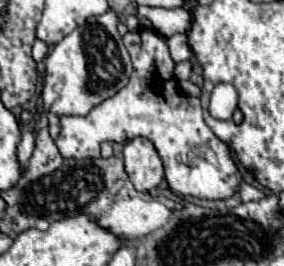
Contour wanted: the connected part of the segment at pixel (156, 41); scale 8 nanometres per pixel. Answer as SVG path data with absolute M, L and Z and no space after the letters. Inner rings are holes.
M139 26L137 32L127 32L123 36L123 43L127 48L131 60L133 60L133 76L129 80L129 84L119 90L113 98L107 98L103 104L95 106L87 116L63 116L61 118L61 134L55 140L59 152L63 158L99 158L99 144L101 142L121 142L125 144L127 140L133 140L137 136L145 136L149 138L159 154L161 160L165 164L165 180L169 184L169 188L175 194L181 196L193 196L199 200L227 200L231 198L235 192L239 192L239 186L243 182L241 172L231 156L231 148L227 142L219 140L211 128L207 128L205 120L203 120L203 110L201 110L201 100L181 94L179 90L179 82L173 74L175 70L175 62L169 56L169 48L163 36L159 36L159 32L155 32L153 28L143 28Z

